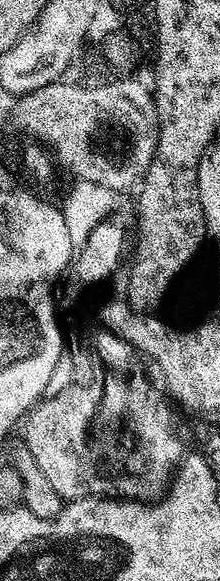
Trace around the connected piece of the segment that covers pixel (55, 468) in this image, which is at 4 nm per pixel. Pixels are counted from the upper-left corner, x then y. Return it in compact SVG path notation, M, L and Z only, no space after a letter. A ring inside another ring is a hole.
M71 387L55 395L46 395L34 404L25 420L26 439L24 446L32 453L32 461L48 477L52 489L60 493L63 501L80 499L83 486L78 484L79 474L84 470L86 445L91 438L94 414L100 408L95 395L87 391L74 391ZM30 419L30 420L29 420Z

